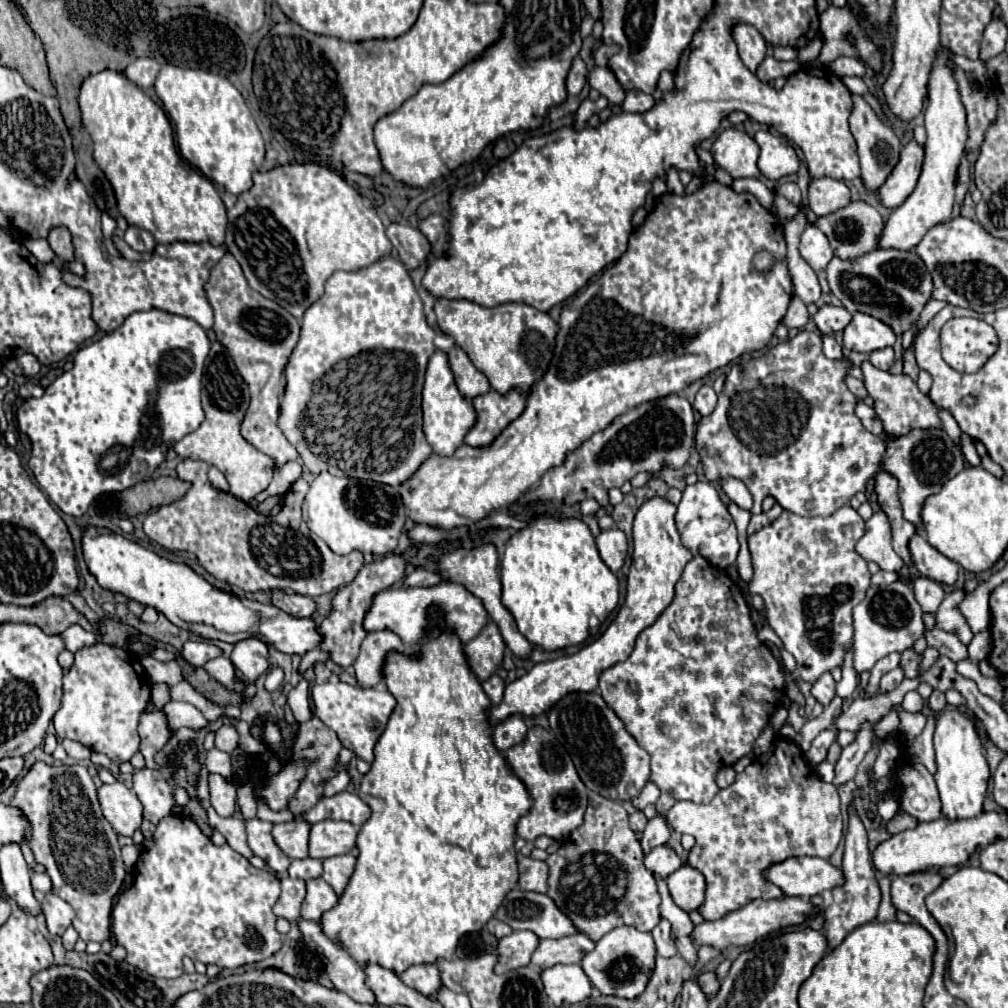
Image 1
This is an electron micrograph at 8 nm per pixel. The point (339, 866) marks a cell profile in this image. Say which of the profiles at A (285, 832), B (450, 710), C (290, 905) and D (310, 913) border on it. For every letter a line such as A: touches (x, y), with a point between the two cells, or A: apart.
A: apart
B: touches (349, 879)
C: apart
D: touches (330, 886)

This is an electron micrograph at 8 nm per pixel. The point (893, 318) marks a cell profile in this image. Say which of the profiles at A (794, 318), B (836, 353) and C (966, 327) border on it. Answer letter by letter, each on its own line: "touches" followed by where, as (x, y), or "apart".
A: apart
B: apart
C: apart

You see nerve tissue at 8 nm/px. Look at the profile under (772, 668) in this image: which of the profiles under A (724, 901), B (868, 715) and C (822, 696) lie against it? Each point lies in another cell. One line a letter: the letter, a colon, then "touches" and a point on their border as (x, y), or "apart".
A: touches (693, 801)
B: apart
C: apart

